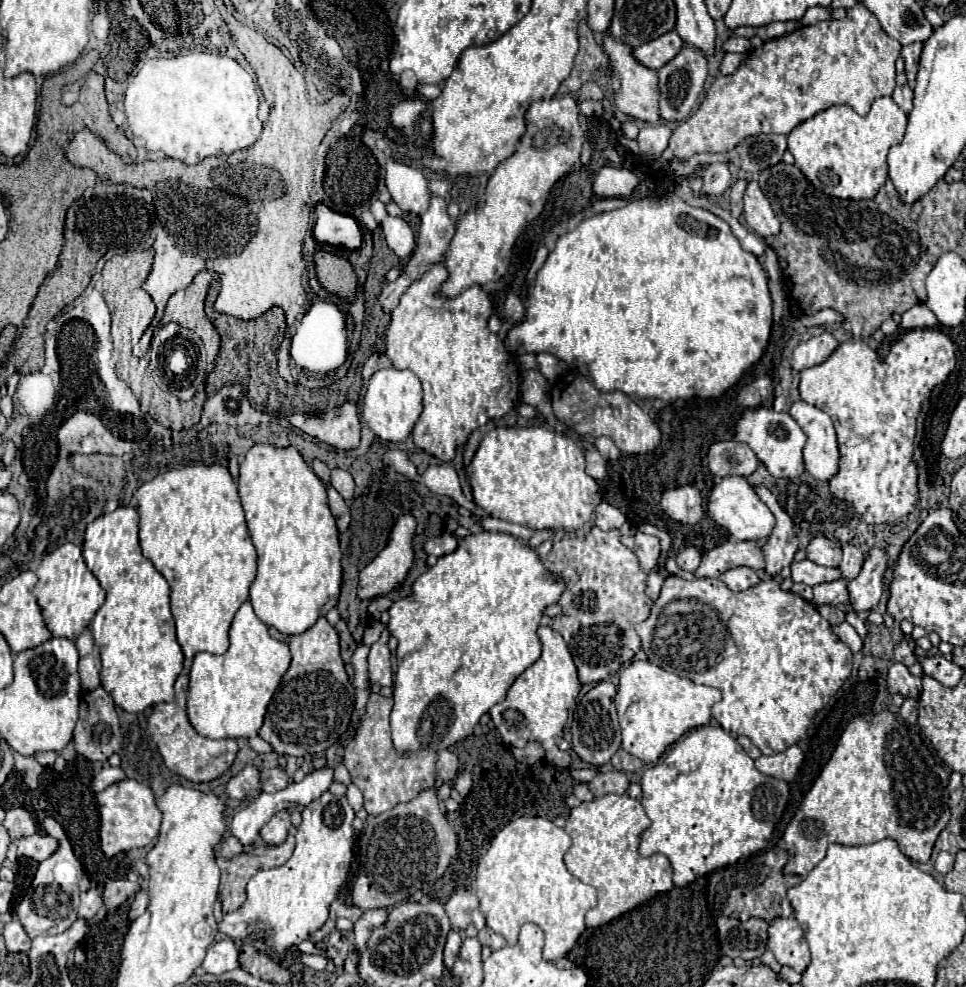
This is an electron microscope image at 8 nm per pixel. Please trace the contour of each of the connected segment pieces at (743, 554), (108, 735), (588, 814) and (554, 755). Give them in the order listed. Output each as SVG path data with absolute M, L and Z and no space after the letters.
M727 542L707 550L703 554L699 568L695 570L695 576L711 578L739 566L747 566L751 570L763 570L763 552L755 542Z
M103 686L95 688L93 692L81 694L79 704L79 720L73 730L73 748L77 754L85 756L87 760L107 760L113 752L117 752L121 746L121 732L119 732L119 718L115 712L115 702L111 696L103 690Z
M605 794L591 802L581 802L571 810L565 832L573 844L565 852L567 870L581 882L597 888L599 902L585 914L587 928L599 928L635 906L651 900L659 892L673 888L673 870L665 856L641 856L637 846L641 832L651 824L639 800L629 794Z
M539 628L537 636L543 646L541 658L515 680L515 684L507 692L507 698L495 704L489 710L489 714L507 746L525 748L527 742L539 742L545 748L547 763L557 768L569 768L571 764L569 752L561 751L557 746L559 740L563 738L569 706L575 704L581 684L577 680L577 670L567 644L563 642L563 636L553 628Z

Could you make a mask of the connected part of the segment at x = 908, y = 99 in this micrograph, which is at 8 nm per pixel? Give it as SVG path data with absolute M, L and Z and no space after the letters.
M897 86L893 92L893 100L905 114L909 114L913 108L913 90L909 86Z

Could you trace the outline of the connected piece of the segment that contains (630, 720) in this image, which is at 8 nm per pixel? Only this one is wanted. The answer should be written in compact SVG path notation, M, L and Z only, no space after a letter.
M633 660L619 676L615 706L623 734L621 748L645 764L655 764L659 756L687 730L709 724L711 706L721 700L721 690L697 686L687 678L671 674L649 660Z

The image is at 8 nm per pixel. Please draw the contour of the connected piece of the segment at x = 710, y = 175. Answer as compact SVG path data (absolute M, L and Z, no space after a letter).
M725 162L709 164L701 178L703 178L701 194L707 194L707 196L721 196L733 184L731 172L729 172Z

